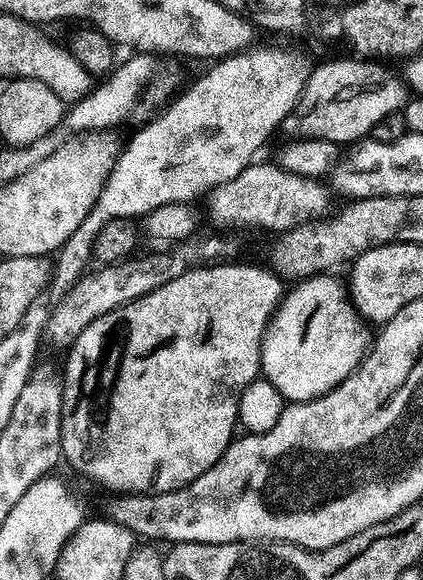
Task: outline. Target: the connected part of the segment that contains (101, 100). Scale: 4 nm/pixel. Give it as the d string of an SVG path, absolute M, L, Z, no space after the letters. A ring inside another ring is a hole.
M135 53L131 59L125 63L120 62L116 69L110 74L109 79L102 80L96 84L86 96L81 100L74 102L64 114L66 128L73 135L83 135L94 133L97 129L107 129L119 124L125 120L127 111L126 105L131 105L135 101L137 92L150 85L147 91L147 99L155 103L165 95L167 89L168 77L165 76L167 71L162 61L156 54ZM123 63L123 64L122 64ZM111 80L111 81L109 81Z

